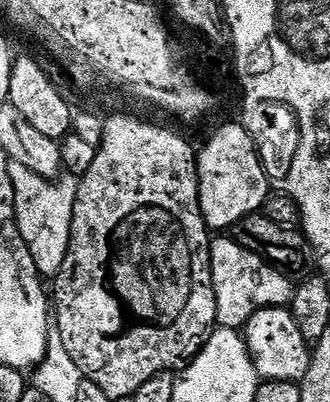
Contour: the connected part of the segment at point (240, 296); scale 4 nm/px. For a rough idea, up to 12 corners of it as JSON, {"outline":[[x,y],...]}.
{"outline":[[230,236],[211,243],[215,320],[287,306],[292,279]]}

